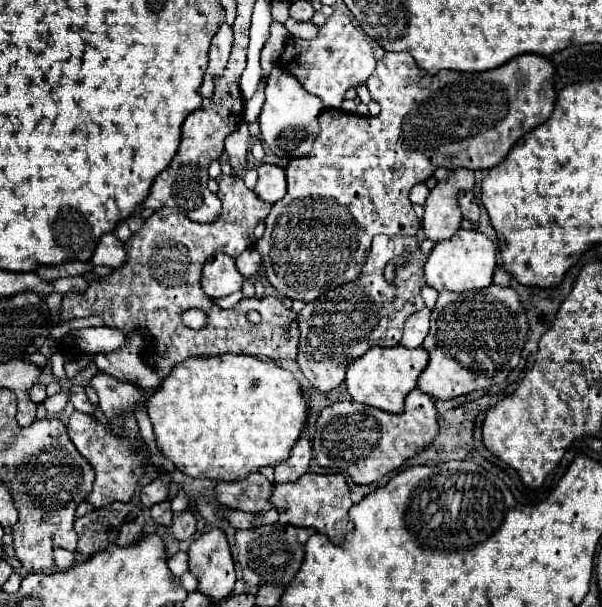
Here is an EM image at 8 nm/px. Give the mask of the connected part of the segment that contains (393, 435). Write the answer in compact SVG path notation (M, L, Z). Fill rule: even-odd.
M415 388L405 398L405 412L401 414L383 412L357 402L335 402L327 406L315 424L313 450L319 466L343 472L357 484L373 484L431 446L437 432L435 400Z

